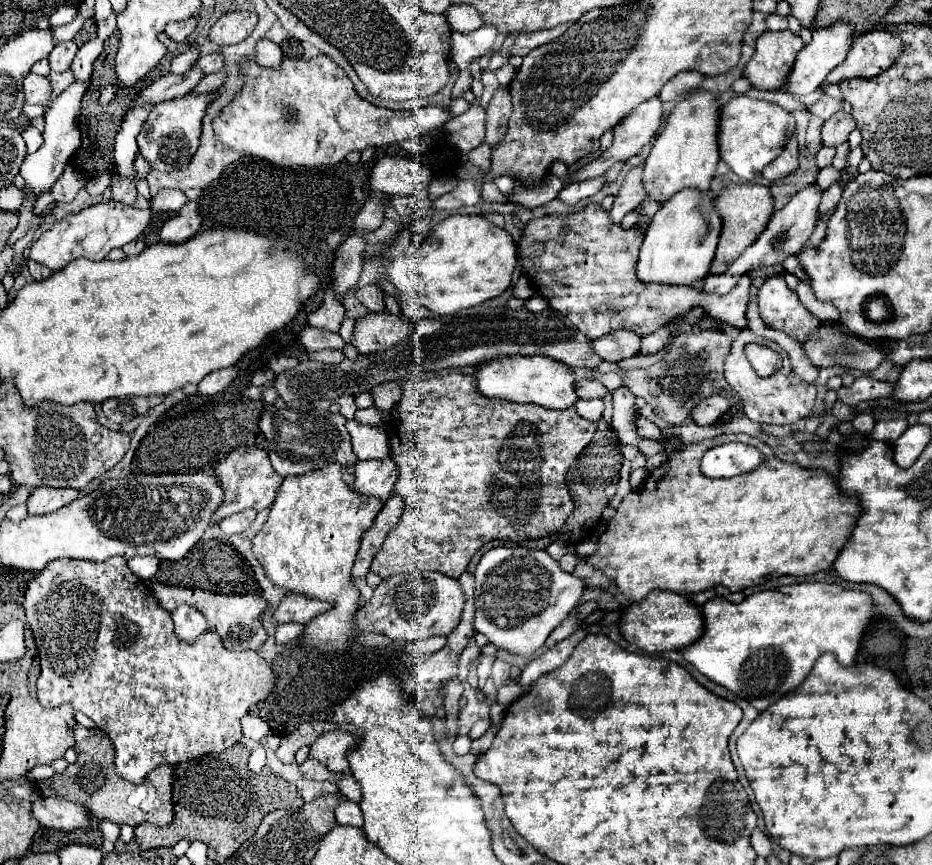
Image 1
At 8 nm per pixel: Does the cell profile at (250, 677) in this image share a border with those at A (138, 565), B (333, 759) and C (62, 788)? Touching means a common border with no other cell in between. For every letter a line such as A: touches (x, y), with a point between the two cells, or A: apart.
A: touches (134, 574)
B: apart
C: touches (113, 760)

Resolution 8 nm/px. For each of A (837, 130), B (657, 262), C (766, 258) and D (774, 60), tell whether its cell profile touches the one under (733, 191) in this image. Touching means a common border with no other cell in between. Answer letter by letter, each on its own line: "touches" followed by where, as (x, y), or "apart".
A: apart
B: touches (719, 233)
C: touches (746, 248)
D: apart

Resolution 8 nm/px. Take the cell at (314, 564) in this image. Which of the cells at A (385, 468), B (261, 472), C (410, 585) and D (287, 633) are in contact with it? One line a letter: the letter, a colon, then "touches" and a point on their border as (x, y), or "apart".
A: touches (361, 493)
B: touches (277, 493)
C: touches (356, 620)
D: touches (301, 633)

